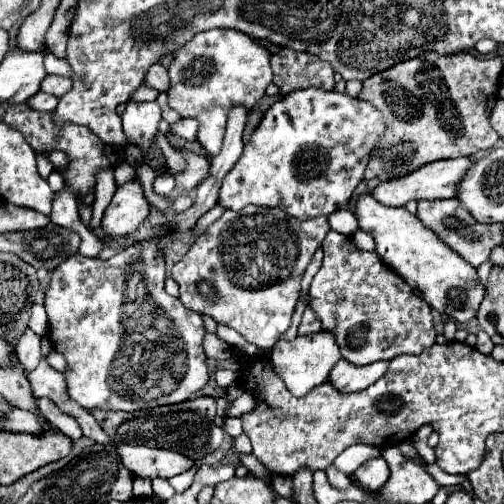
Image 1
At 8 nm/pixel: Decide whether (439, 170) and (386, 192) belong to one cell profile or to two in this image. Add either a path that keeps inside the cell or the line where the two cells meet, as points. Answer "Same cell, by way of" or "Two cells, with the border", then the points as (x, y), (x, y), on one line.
Same cell, by way of (412, 186)

